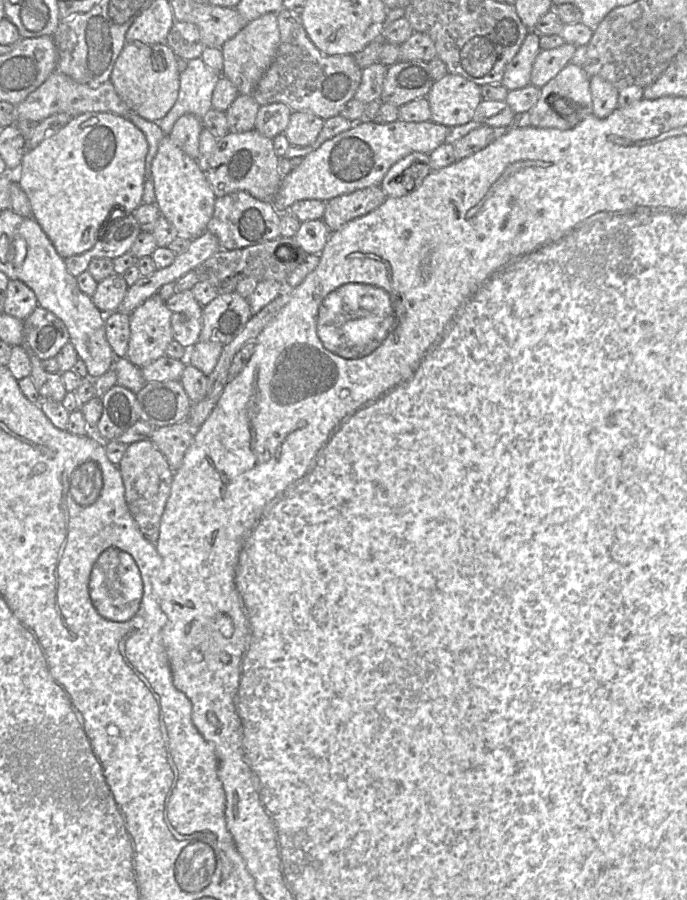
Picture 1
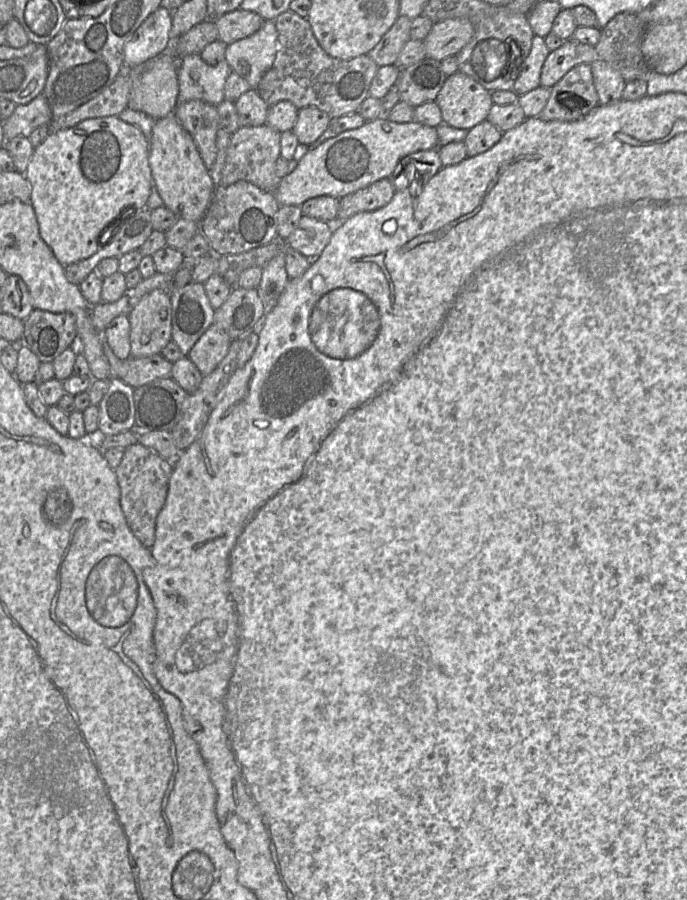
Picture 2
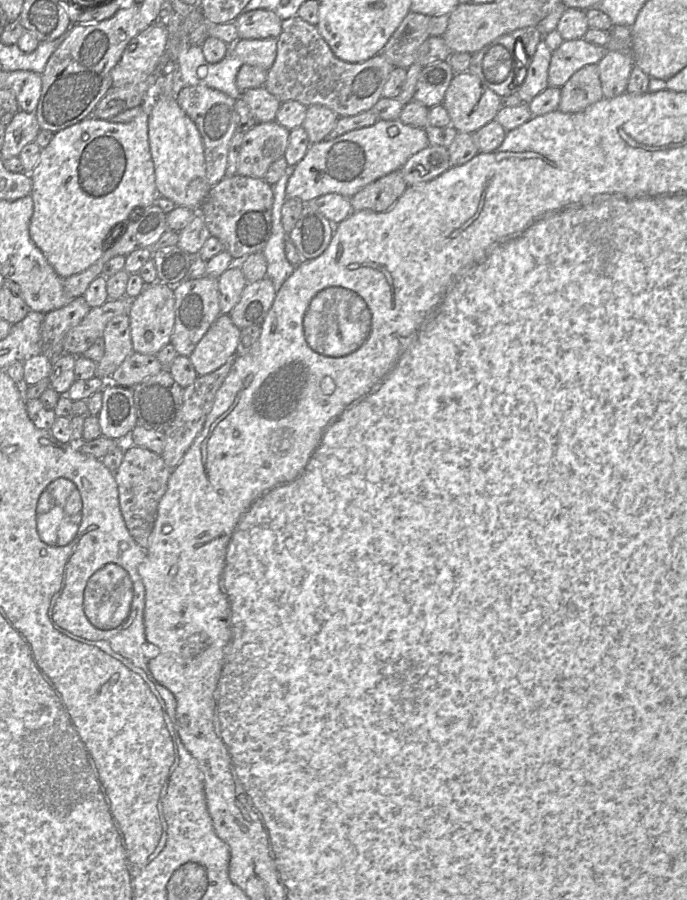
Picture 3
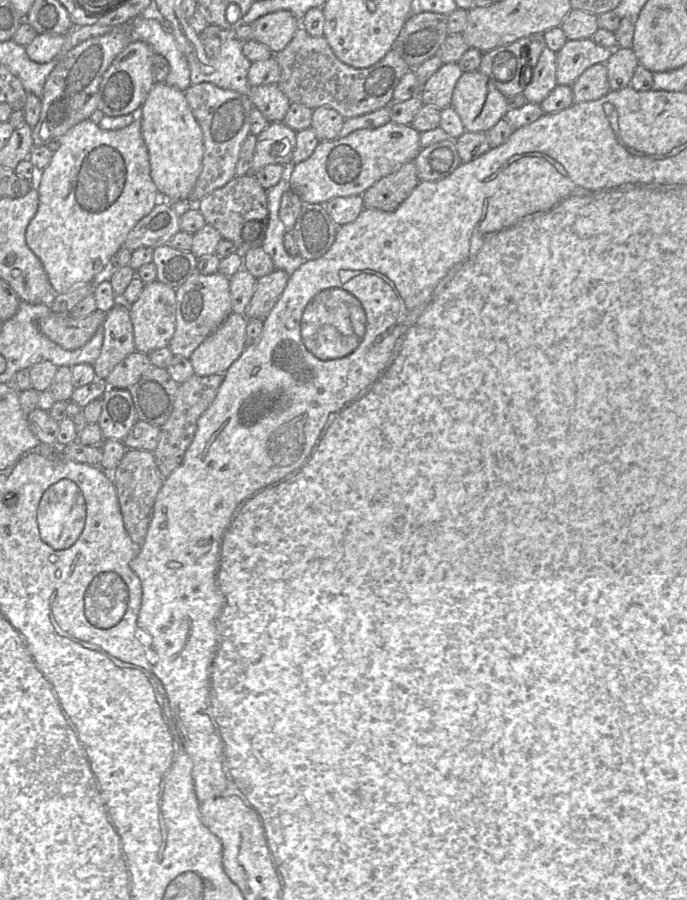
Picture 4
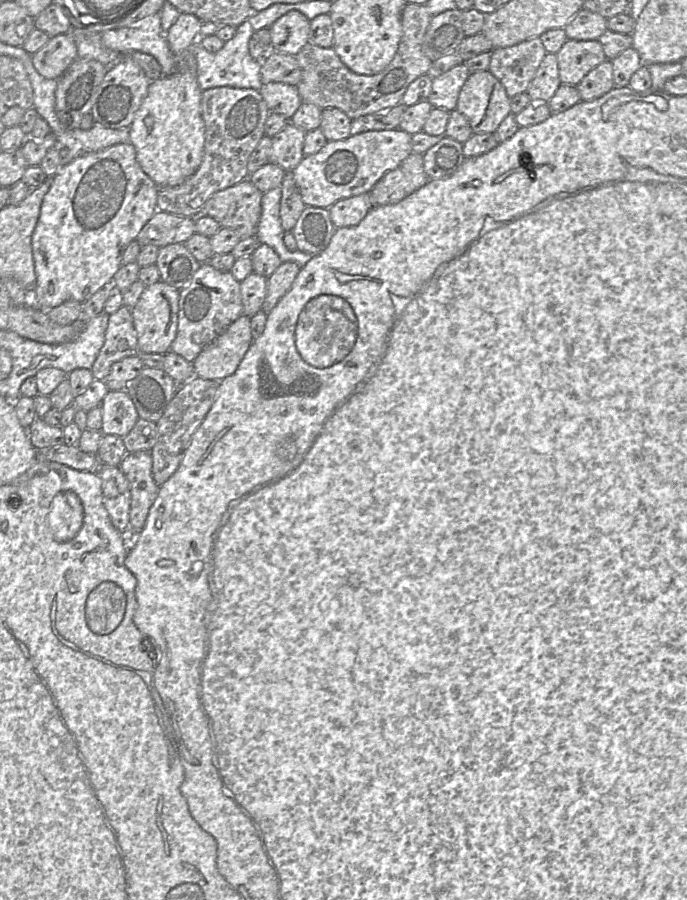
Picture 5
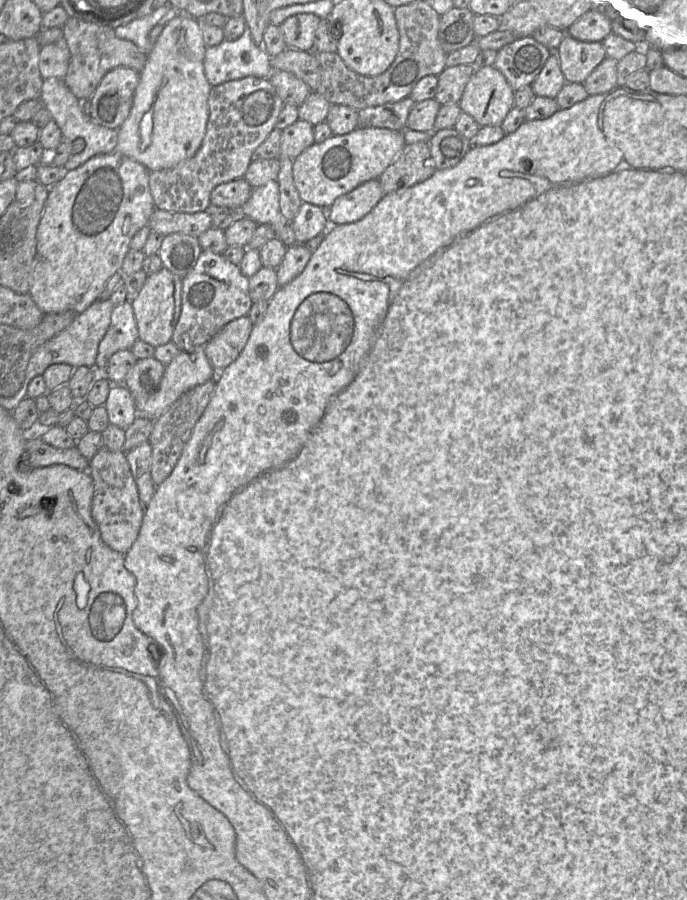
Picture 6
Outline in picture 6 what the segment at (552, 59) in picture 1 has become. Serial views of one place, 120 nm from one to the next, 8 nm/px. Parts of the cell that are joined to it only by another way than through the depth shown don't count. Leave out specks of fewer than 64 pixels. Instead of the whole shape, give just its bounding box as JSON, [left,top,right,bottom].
[558,35,607,83]

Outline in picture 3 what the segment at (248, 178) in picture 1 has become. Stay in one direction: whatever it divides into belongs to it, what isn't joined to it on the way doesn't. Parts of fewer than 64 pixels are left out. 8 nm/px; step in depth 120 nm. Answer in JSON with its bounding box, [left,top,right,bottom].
[237,120,289,179]

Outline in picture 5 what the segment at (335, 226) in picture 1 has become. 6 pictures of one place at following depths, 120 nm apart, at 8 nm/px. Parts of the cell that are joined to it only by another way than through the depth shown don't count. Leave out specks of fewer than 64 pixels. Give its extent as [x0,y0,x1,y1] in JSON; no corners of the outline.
[369,151,430,206]

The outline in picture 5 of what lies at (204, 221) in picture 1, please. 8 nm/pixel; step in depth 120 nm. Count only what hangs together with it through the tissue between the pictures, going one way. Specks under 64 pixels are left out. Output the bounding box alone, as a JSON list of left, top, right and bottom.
[129,71,205,187]

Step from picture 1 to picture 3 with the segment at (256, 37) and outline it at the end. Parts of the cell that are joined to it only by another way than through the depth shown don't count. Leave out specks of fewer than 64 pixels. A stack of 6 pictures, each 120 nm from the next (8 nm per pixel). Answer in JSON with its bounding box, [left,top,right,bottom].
[230,38,277,70]

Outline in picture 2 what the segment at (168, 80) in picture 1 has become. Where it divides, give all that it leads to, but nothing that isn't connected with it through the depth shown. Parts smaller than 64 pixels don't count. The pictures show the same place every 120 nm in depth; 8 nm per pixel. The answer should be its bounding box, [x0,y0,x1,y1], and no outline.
[124,53,179,120]

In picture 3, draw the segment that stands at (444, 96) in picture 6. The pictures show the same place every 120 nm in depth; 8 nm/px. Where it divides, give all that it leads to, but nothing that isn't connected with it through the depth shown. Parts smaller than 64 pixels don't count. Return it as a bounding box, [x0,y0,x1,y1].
[413,60,454,108]

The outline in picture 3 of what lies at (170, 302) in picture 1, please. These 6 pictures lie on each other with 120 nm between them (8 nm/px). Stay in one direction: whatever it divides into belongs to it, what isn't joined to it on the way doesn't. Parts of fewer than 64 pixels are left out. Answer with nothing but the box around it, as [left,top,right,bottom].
[171,276,220,357]

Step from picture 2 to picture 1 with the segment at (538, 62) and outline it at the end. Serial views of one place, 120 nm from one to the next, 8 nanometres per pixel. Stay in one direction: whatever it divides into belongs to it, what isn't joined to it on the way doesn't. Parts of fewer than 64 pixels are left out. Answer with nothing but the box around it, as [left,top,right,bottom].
[501,31,540,90]

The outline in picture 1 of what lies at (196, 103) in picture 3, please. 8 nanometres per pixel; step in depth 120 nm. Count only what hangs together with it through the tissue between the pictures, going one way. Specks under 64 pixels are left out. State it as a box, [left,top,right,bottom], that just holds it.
[169,114,202,161]

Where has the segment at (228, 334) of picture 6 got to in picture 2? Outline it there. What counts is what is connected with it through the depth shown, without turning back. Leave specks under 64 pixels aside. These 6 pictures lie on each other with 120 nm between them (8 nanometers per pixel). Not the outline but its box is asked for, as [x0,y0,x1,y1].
[187,323,231,376]

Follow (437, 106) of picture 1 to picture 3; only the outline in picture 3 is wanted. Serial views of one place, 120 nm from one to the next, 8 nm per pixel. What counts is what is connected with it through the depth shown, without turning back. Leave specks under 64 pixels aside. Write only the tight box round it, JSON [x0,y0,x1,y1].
[442,71,501,133]

